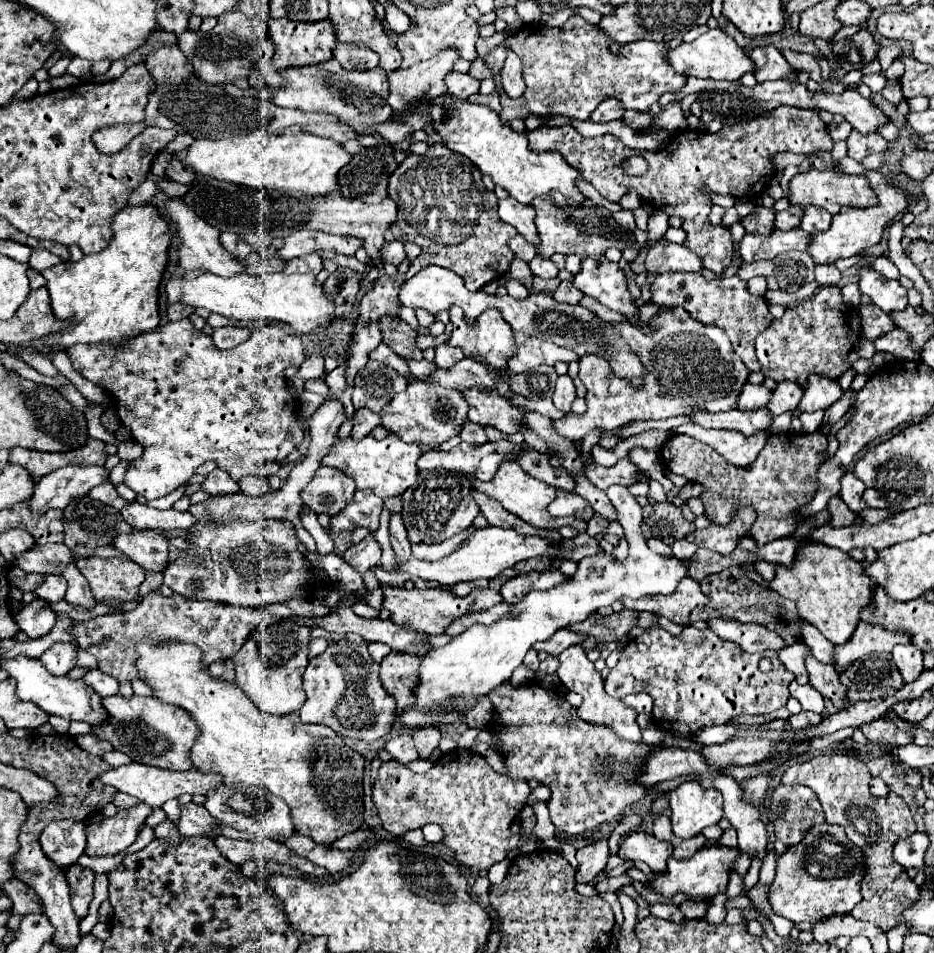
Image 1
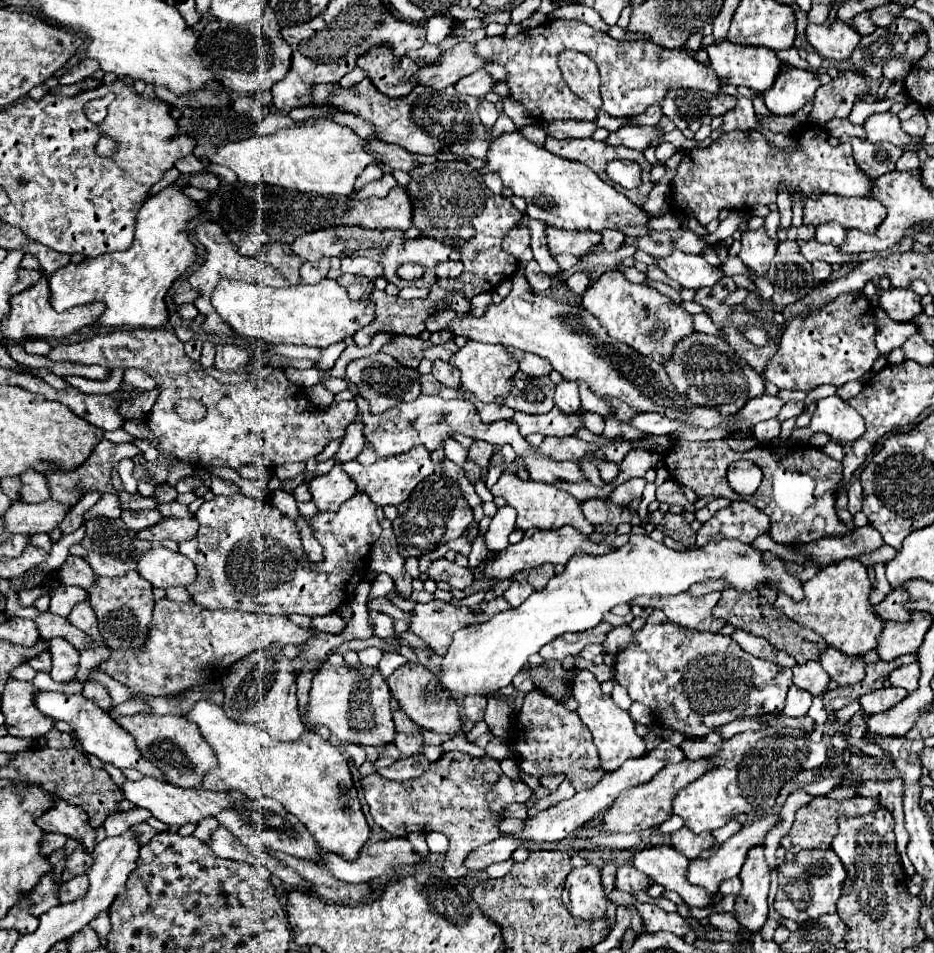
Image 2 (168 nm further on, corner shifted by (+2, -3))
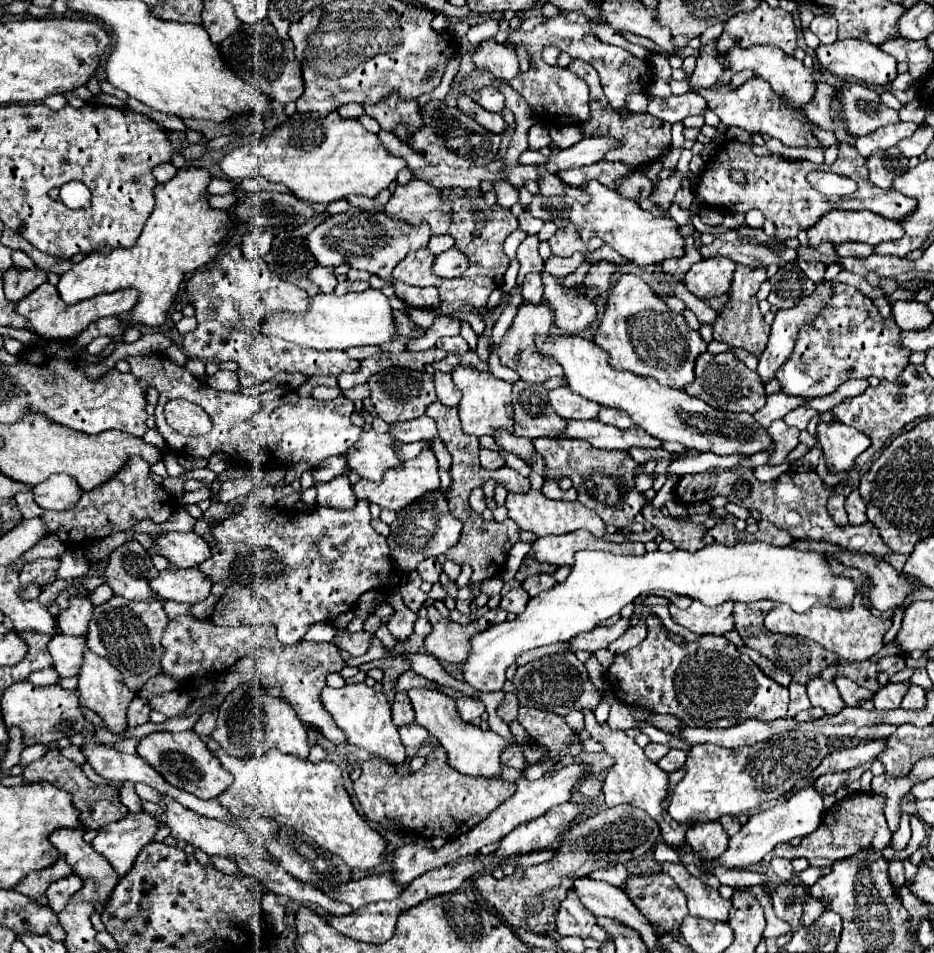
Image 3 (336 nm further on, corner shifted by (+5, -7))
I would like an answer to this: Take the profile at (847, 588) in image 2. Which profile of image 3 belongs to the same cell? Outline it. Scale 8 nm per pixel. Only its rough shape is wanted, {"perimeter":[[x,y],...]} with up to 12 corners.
{"perimeter":[[856,592],[848,612],[772,608],[764,626],[854,662],[882,650],[884,618]]}

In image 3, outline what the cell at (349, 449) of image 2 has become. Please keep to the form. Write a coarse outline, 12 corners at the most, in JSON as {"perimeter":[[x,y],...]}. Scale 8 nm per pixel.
{"perimeter":[[346,454],[330,456],[314,468],[314,482],[346,472]]}

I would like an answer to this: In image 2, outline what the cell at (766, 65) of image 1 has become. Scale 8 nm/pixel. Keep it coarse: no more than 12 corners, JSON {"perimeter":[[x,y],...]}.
{"perimeter":[[781,72],[763,94],[771,114],[795,114],[815,98],[813,72]]}

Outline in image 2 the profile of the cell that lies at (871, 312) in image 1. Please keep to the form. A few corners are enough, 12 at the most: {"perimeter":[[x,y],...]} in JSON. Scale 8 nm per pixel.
{"perimeter":[[875,308],[877,338],[881,354],[901,348],[917,334],[913,322],[893,322]]}

